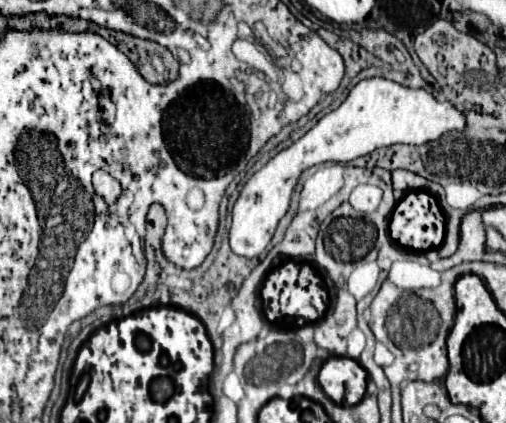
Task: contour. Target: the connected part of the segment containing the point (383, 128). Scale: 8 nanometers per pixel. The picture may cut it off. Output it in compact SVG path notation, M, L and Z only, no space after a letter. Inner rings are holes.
M385 78L361 80L337 110L323 116L303 138L281 150L247 180L233 206L233 222L229 232L231 250L245 258L255 258L265 250L277 228L277 222L289 208L291 192L295 190L295 184L303 170L327 160L351 162L383 146L419 146L439 138L445 132L463 130L463 126L463 114L449 102L435 100L427 90L405 88Z

